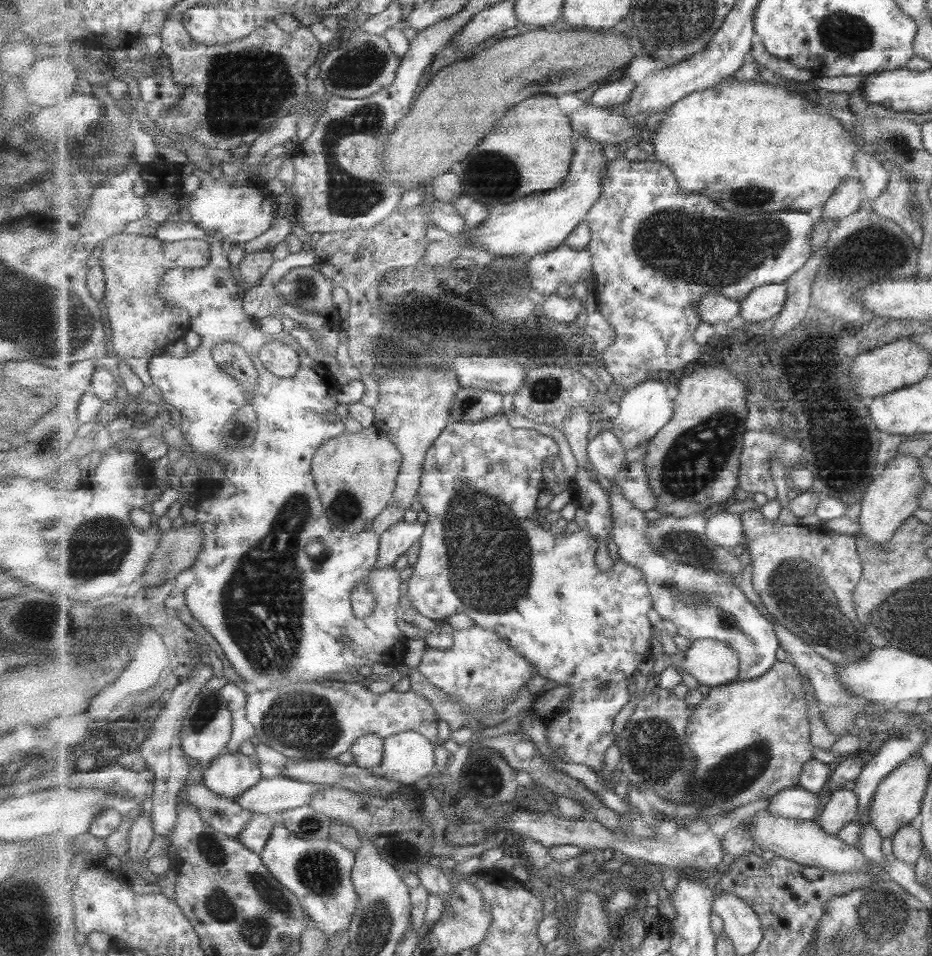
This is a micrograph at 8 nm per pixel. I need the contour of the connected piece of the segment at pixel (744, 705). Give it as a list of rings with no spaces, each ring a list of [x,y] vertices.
[[[777,661],[769,672],[766,672],[762,677],[757,677],[751,680],[737,681],[729,683],[726,685],[721,685],[718,687],[713,687],[708,690],[707,696],[698,704],[693,706],[694,712],[693,717],[690,718],[689,724],[689,743],[690,749],[694,751],[697,758],[694,770],[695,776],[693,784],[695,784],[692,793],[694,798],[697,798],[697,805],[693,805],[698,808],[700,816],[697,820],[706,818],[707,821],[715,822],[711,819],[709,808],[718,807],[722,808],[723,811],[730,812],[746,804],[751,804],[751,802],[757,802],[757,800],[763,800],[763,798],[770,799],[774,797],[778,792],[785,789],[790,789],[797,787],[800,784],[800,776],[802,774],[803,767],[806,765],[807,761],[813,759],[813,744],[811,744],[811,724],[809,724],[809,718],[807,718],[807,698],[805,698],[805,690],[803,689],[803,678],[801,677],[801,672],[798,667],[793,663],[784,661]]]

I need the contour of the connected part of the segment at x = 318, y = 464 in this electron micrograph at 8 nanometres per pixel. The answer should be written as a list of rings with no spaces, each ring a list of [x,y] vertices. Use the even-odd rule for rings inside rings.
[[[373,426],[355,433],[346,431],[328,440],[312,461],[312,473],[324,510],[335,526],[351,534],[371,530],[373,520],[394,502],[401,468],[402,453],[393,439]]]

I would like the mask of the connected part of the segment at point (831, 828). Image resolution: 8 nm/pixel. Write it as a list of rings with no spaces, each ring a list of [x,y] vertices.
[[[839,789],[833,792],[825,808],[815,822],[828,834],[837,836],[841,828],[857,820],[859,797],[853,790]]]

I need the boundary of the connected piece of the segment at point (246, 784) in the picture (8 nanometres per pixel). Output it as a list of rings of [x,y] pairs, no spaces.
[[[223,753],[203,771],[203,784],[215,794],[235,799],[264,778],[255,756],[242,753]]]

